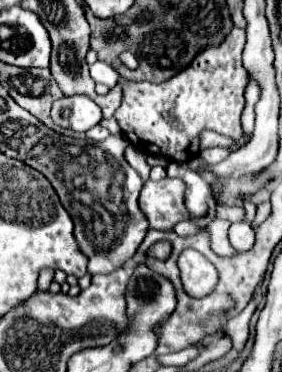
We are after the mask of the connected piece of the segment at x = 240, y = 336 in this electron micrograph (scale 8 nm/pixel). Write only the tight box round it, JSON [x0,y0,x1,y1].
[225,301,255,349]

